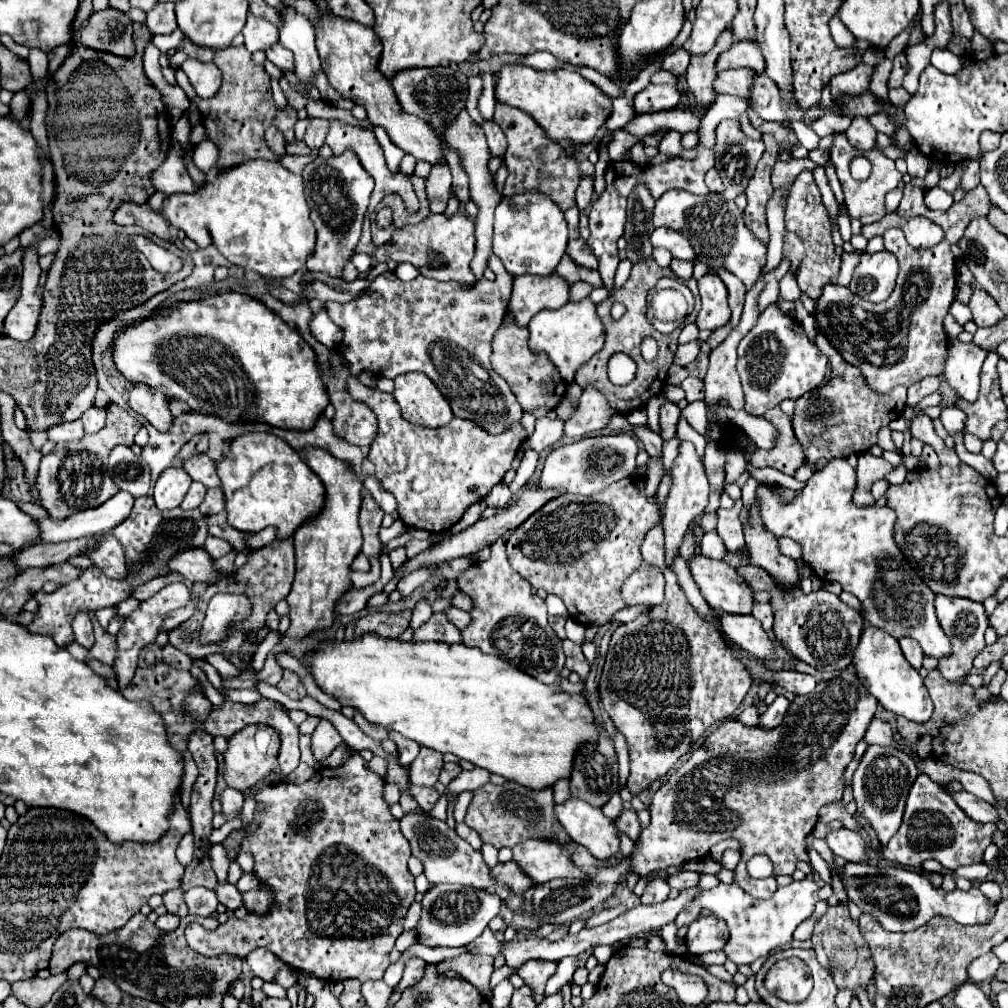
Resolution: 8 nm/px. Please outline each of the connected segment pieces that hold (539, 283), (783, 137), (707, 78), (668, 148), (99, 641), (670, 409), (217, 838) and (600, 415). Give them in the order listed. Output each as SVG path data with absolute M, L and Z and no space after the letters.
M556 272L552 276L516 276L508 310L518 326L526 326L540 310L556 310L568 300L570 284Z
M748 108L748 118L750 118L750 124L752 124L756 130L760 130L762 134L764 134L764 132L772 134L780 146L788 146L788 148L792 148L792 144L796 144L796 138L794 138L794 134L792 134L792 130L784 128L782 124L760 120L752 108Z
M724 30L720 34L716 46L710 52L706 52L702 56L692 56L692 60L690 60L690 66L686 70L686 82L696 98L700 116L704 116L708 104L716 98L716 92L712 88L712 84L716 80L716 60L730 46L732 46L732 32Z
M676 131L668 132L659 144L658 150L661 153L681 156L682 158L692 160L696 157L694 149L684 149L681 146L681 134Z
M96 630L96 642L88 652L88 660L100 660L104 664L112 664L114 656L116 656L116 638Z
M666 400L666 402L662 404L662 408L660 408L660 424L662 424L660 436L662 436L664 440L670 440L672 436L676 436L678 418L680 418L680 408L678 408L674 402Z
M232 820L232 822L226 822L222 828L218 828L218 830L214 830L212 834L210 834L210 844L218 844L218 842L224 842L226 840L226 836L234 830L234 828L238 828L242 822L240 820Z
M586 386L580 396L580 406L576 414L564 424L566 438L584 438L592 432L604 430L610 424L610 418L618 412L610 408L606 396L594 386Z

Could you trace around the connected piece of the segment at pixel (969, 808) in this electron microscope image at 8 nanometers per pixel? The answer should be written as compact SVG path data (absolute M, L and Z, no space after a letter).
M960 790L958 796L954 794L952 796L956 800L956 804L964 810L964 814L976 822L996 822L1000 816L998 816L998 810L994 806L990 806L988 802L976 798L974 794L966 792L966 790Z

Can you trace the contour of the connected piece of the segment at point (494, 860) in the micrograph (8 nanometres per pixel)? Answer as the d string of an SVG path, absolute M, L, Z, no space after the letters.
M484 844L484 846L482 846L482 858L484 858L484 862L486 862L490 868L494 868L494 866L498 864L498 850L496 850L492 844Z

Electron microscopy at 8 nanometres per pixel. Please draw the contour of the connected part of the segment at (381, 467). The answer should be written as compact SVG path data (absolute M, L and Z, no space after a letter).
M356 376L348 378L352 400L366 404L378 418L378 434L370 446L368 458L376 468L376 478L396 496L398 514L408 528L426 532L444 532L452 528L466 508L482 500L496 486L526 438L522 424L512 424L508 432L492 436L470 420L454 418L440 428L424 428L400 418L400 408L392 394L364 386Z

